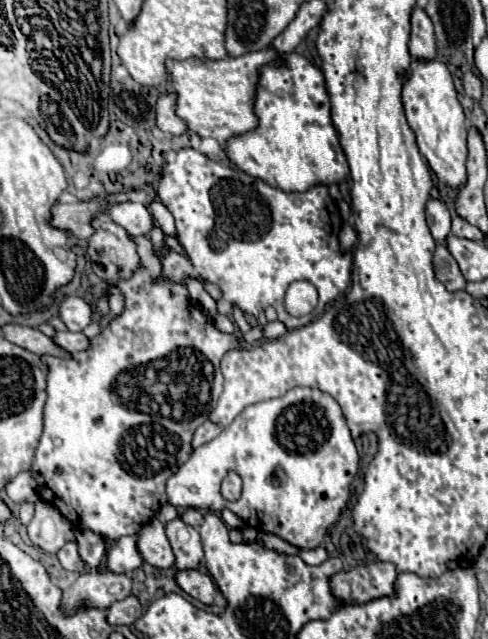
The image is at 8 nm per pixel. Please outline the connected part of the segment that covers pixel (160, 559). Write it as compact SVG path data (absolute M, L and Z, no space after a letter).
M151 517L137 533L137 549L149 565L159 569L173 567L175 557L171 555L171 547L167 543L163 523L157 517Z

